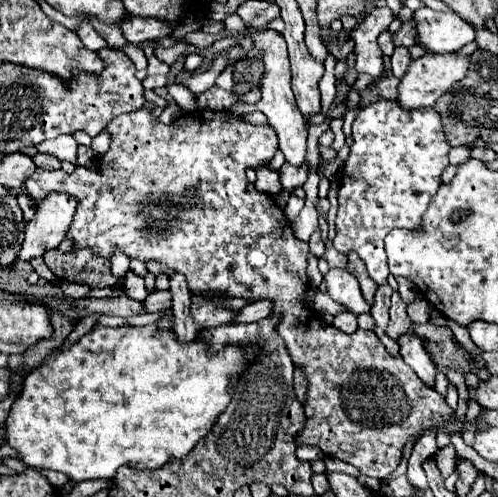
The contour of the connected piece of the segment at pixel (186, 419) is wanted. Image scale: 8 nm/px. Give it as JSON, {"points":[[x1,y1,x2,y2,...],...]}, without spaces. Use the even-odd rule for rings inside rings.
{"points":[[159,321,159,323,151,323,145,327,135,327,135,325,121,325,121,327,103,327,103,325,95,325,87,335,83,335,81,339,77,339,71,347,63,347,61,353,57,353,53,359,49,359,47,363,43,363,39,369,33,369,25,381,23,381,23,389,19,393,19,397,15,399,15,403,11,405,9,417,7,417,7,443,21,455,21,461,37,467,37,469,53,469,53,471,61,471,67,477,71,477,73,481,89,481,89,479,113,479,117,469,123,465,135,467,135,469,159,469,165,463,169,463,171,459,183,459,199,439,203,439,215,419,219,419,219,415,227,409,235,383,243,377,243,371,249,369,251,363,255,363,255,359,259,357,259,345,257,343,249,343,249,345,227,345,221,351,209,353,209,345,203,339,201,331,197,333,197,339,191,343,179,343,177,335,173,331,173,325,169,321]]}

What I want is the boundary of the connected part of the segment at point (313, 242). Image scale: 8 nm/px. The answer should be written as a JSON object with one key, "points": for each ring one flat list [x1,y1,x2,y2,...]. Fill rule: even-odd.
{"points":[[319,229,311,235,311,239,309,239,309,249,311,249,311,253,313,253,315,257,321,257,321,255,323,255,325,243,323,243,323,239,321,239,321,231,319,231]]}

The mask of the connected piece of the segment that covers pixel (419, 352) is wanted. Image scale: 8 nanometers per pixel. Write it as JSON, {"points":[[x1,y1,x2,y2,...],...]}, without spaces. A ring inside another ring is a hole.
{"points":[[411,333,399,337,399,347,401,347,401,357,403,361,417,373,417,377,431,389,435,389,435,377,437,377,437,369,431,363,429,355,423,351,423,343,413,337]]}

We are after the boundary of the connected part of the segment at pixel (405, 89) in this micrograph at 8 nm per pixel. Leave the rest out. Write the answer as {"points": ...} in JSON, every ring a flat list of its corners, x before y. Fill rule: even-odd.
{"points":[[425,53,423,57,415,59,409,65,409,71,401,79,399,85,399,103,405,109,415,109,415,107,427,107,433,105,443,93,447,93,459,79,463,79,469,71,469,57,459,55,459,53]]}

